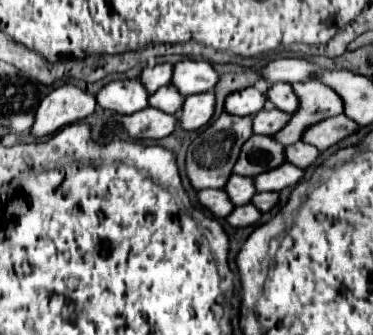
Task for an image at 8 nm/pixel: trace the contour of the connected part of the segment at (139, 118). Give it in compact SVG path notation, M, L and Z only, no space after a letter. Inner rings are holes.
M153 106L129 116L115 116L115 120L123 124L131 138L165 138L179 124L177 114L167 114L163 110L155 110Z

